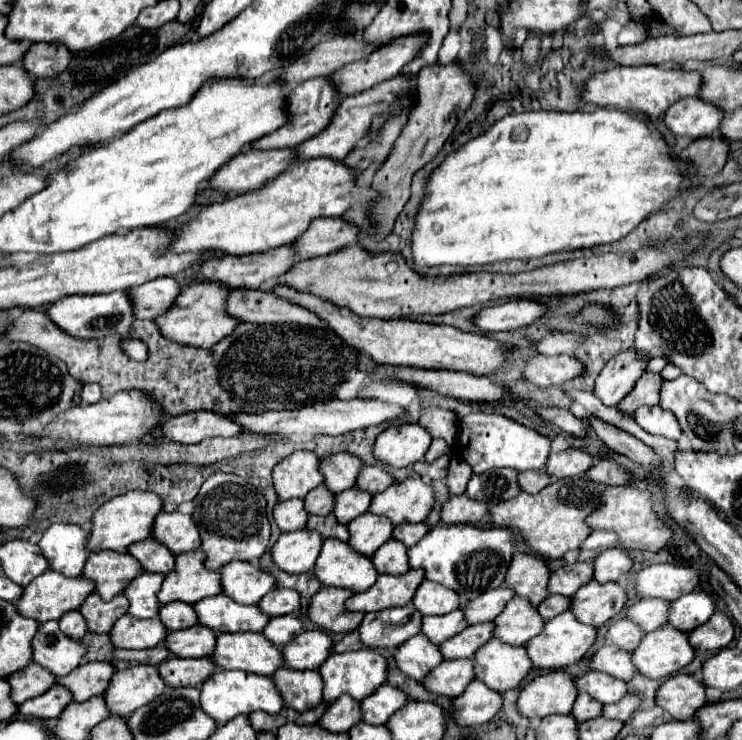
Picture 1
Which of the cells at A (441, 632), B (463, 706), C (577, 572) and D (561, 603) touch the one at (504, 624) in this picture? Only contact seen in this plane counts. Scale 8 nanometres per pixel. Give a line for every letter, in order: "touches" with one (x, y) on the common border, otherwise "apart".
A: apart
B: apart
C: apart
D: touches (540, 614)

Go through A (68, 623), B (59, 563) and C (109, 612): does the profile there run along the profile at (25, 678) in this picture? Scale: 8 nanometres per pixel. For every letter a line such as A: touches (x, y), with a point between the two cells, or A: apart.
A: apart
B: apart
C: apart

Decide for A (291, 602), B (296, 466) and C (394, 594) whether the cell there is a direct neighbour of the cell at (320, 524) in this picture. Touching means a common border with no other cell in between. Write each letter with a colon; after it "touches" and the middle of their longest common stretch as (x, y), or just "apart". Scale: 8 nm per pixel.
A: apart
B: apart
C: apart

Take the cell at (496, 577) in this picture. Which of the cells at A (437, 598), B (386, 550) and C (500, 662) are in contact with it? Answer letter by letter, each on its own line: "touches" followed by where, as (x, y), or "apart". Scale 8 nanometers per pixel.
A: touches (445, 587)
B: touches (407, 558)
C: apart

